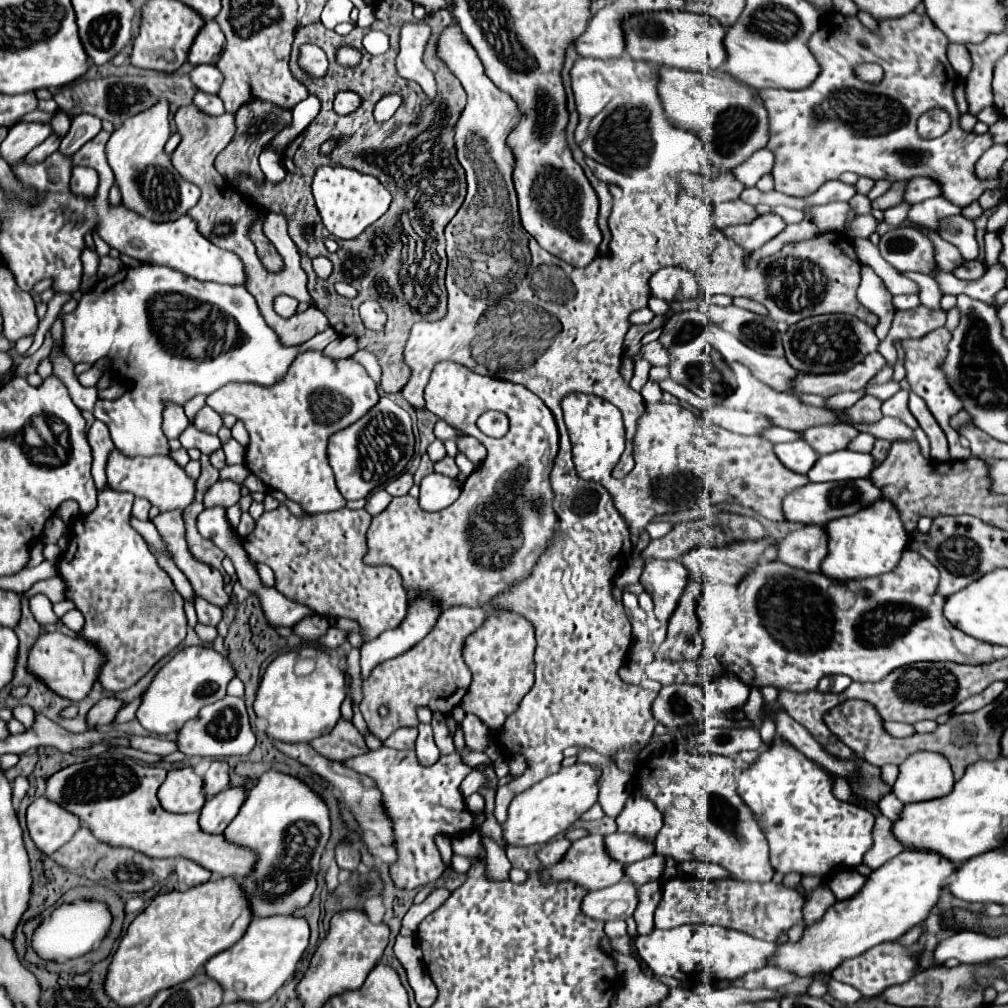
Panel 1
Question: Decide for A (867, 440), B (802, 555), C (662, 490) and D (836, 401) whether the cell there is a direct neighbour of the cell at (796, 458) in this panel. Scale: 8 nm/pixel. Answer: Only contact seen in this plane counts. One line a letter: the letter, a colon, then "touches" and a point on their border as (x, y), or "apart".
A: apart
B: apart
C: touches (784, 464)
D: apart

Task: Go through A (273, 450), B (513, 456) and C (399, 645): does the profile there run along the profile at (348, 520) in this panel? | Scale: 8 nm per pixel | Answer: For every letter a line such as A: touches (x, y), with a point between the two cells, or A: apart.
A: touches (325, 511)
B: touches (384, 563)
C: touches (389, 628)

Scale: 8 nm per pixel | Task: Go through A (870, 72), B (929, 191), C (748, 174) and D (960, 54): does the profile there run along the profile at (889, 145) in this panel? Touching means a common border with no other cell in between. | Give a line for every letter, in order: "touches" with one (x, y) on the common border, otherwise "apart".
A: touches (867, 81)
B: touches (930, 177)
C: touches (773, 157)
D: touches (950, 64)

